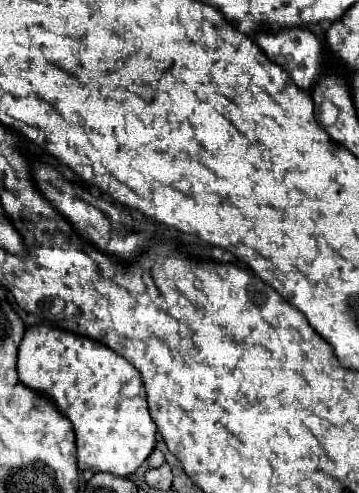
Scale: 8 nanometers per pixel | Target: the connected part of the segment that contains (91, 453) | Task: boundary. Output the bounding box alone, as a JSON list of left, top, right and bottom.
[18,325,156,477]

